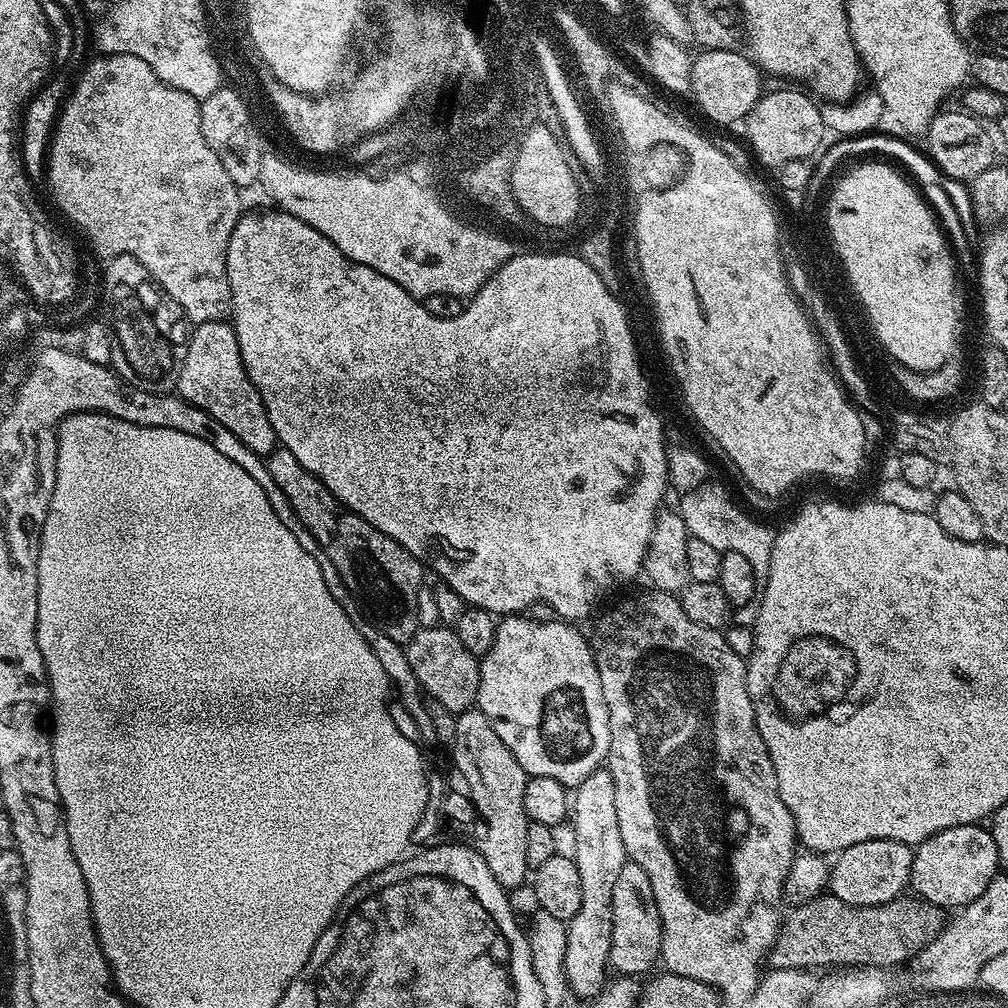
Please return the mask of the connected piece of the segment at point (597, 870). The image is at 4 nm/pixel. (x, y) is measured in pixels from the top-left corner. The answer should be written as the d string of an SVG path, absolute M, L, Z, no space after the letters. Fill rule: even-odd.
M608 771L590 773L575 789L570 800L570 824L571 820L571 851L578 866L578 878L582 878L582 894L580 905L567 921L566 982L573 997L595 998L605 989L609 979L614 882L618 882L618 874L622 874L622 866L626 863L622 830L618 830L618 810L614 810L614 778Z

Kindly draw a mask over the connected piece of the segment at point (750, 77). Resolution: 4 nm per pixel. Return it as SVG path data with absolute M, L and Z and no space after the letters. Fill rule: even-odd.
M704 50L692 61L691 95L696 104L704 111L708 120L716 124L736 124L748 119L750 110L759 102L762 95L760 88L759 67L740 50Z

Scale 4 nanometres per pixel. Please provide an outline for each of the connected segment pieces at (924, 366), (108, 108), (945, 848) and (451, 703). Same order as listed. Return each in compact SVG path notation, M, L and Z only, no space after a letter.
M860 162L856 165L857 168L852 168L848 173L845 174L844 177L841 178L840 181L837 182L836 185L831 185L830 191L832 193L826 196L827 202L831 205L831 226L832 233L835 233L836 244L839 245L840 252L843 253L844 260L847 260L848 270L851 272L852 280L855 281L856 289L859 289L860 296L863 296L863 300L866 304L868 304L868 311L871 312L872 320L875 320L876 328L879 329L880 337L882 340L880 341L881 347L885 349L889 356L891 356L898 363L903 364L908 368L913 368L914 371L933 371L936 367L942 366L949 359L954 356L954 353L957 351L956 348L956 264L957 261L954 259L954 253L950 247L950 241L947 236L944 235L944 229L940 227L939 220L936 219L931 208L928 207L923 195L914 187L913 181L911 179L903 180L902 177L899 176L898 173L895 172L894 169L891 168L893 165L891 163L888 164L862 164L866 162Z
M100 54L97 57L97 60L92 60L85 66L84 73L80 77L75 77L59 116L56 117L56 126L52 130L52 139L48 146L46 184L52 187L52 196L56 199L57 206L88 235L89 242L104 255L104 258L122 254L138 258L138 262L146 266L148 275L155 280L157 288L184 312L185 320L193 325L228 320L232 314L232 295L226 274L226 250L230 246L230 234L234 234L234 226L242 215L242 207L240 208L242 192L230 180L218 155L202 136L202 123L199 117L201 101L162 82L158 74L154 74L154 70L150 70L150 66L142 62L142 58L134 58L134 54L121 56Z
M959 824L953 828L947 828L936 832L930 838L926 838L921 844L915 845L913 851L913 868L911 879L911 891L919 899L928 900L931 904L937 904L945 910L959 910L965 908L974 898L990 886L990 882L1001 871L998 858L998 846L994 846L994 838L987 827L980 824Z
M451 627L421 628L406 645L406 651L410 670L414 670L414 678L418 678L421 689L431 699L457 714L475 705L480 682L480 660L470 654L466 646L462 646Z

